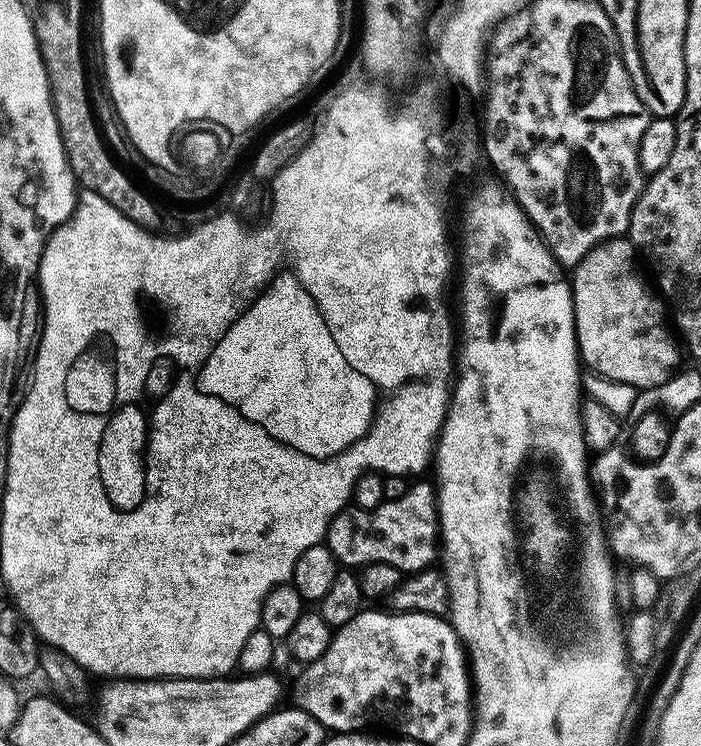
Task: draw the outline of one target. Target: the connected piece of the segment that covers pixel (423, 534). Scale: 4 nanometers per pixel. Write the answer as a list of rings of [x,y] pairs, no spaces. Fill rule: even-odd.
[[[428,484],[409,487],[402,498],[385,500],[377,508],[345,506],[328,523],[326,543],[344,566],[386,562],[402,574],[420,572],[438,556],[438,496]]]

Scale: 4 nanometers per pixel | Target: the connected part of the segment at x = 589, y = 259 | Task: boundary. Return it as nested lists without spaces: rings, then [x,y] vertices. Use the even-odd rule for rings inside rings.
[[[613,238],[594,246],[571,269],[576,347],[581,361],[587,367],[589,364],[593,373],[639,390],[656,390],[681,367],[682,348],[672,337],[669,317],[664,317],[665,301],[654,288],[652,293],[636,269],[636,256],[638,249],[631,239]]]

